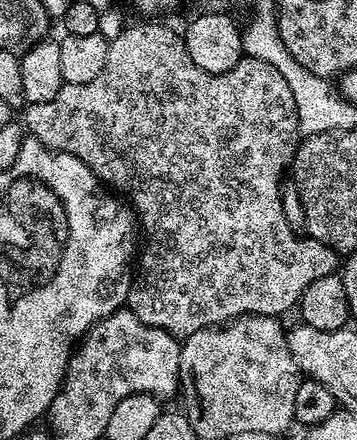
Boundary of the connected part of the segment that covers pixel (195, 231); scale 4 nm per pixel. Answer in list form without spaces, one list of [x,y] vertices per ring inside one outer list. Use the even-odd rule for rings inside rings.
[[[136,24],[133,28],[124,26],[121,27],[120,33],[117,34],[114,39],[108,41],[106,66],[102,66],[101,72],[98,73],[92,81],[82,82],[81,84],[63,84],[58,90],[58,94],[54,94],[54,98],[50,98],[50,102],[38,102],[37,104],[27,105],[27,107],[23,109],[22,115],[24,115],[24,117],[22,117],[22,123],[26,129],[27,135],[31,137],[31,139],[42,142],[42,146],[53,148],[55,152],[65,152],[71,156],[77,156],[82,162],[86,162],[86,166],[90,166],[90,170],[100,179],[101,184],[111,186],[113,189],[121,188],[121,190],[116,190],[123,193],[130,201],[131,207],[138,217],[139,227],[142,229],[142,247],[138,252],[138,268],[140,264],[140,273],[138,271],[135,273],[132,281],[132,289],[128,291],[126,308],[127,311],[133,312],[143,324],[161,328],[174,337],[183,338],[203,328],[223,326],[227,324],[228,321],[236,320],[240,316],[275,316],[280,318],[283,317],[283,312],[288,312],[291,308],[293,311],[293,309],[299,305],[302,294],[306,290],[306,286],[310,286],[310,282],[318,282],[318,278],[326,278],[337,271],[338,253],[330,246],[313,240],[312,237],[307,234],[297,234],[294,230],[290,230],[290,226],[286,222],[286,214],[282,214],[282,198],[278,191],[278,183],[276,184],[276,176],[282,175],[283,172],[285,175],[290,162],[296,156],[296,145],[299,144],[302,139],[302,126],[298,122],[298,110],[294,106],[294,94],[290,94],[290,86],[286,83],[286,78],[282,78],[282,74],[278,74],[278,70],[274,70],[274,66],[270,66],[270,62],[262,62],[253,56],[244,56],[238,62],[238,66],[234,66],[222,74],[210,74],[206,70],[194,66],[194,58],[190,58],[190,50],[186,50],[184,37],[179,31],[175,32],[174,29],[167,28],[164,24]]]

